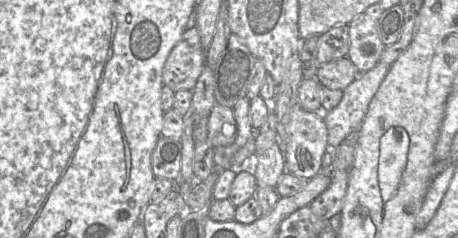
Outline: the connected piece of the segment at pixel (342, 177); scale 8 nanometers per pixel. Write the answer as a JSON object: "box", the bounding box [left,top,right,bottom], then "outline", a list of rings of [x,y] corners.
{"box":[309,168,349,220],"outline":[[[330,168],[329,187],[309,205],[312,212],[320,219],[330,220],[334,215],[341,213],[348,188],[349,172]]]}

